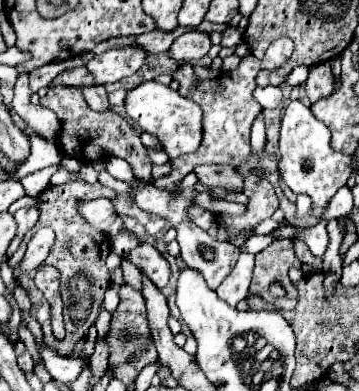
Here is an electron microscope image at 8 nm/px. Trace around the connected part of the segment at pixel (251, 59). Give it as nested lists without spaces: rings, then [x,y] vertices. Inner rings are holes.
[[[281,38],[279,42],[273,42],[271,50],[267,50],[267,56],[263,60],[257,60],[253,54],[247,54],[241,62],[239,74],[223,74],[219,78],[207,80],[199,86],[199,92],[191,92],[191,84],[195,82],[195,72],[193,72],[193,64],[183,64],[173,72],[173,78],[179,82],[179,94],[183,94],[185,98],[191,98],[195,104],[199,104],[203,108],[203,142],[201,146],[185,156],[179,156],[175,160],[171,160],[171,172],[161,176],[159,180],[155,180],[157,188],[163,190],[173,190],[177,186],[177,182],[187,174],[193,172],[195,166],[199,164],[225,164],[225,166],[235,166],[241,168],[249,156],[251,156],[251,146],[249,146],[249,132],[251,126],[255,122],[255,118],[263,112],[263,108],[255,102],[253,98],[253,90],[257,88],[255,76],[261,68],[271,66],[277,68],[283,60],[277,60],[277,54],[289,54],[293,52],[293,42],[289,38]]]

